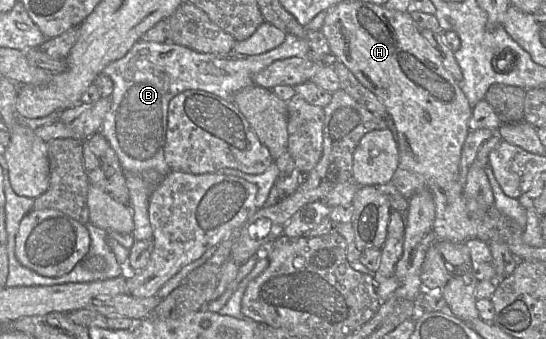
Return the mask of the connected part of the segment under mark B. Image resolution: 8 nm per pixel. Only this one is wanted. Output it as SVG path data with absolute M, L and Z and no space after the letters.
M286 34L285 40L278 47L259 55L245 55L233 51L226 54L200 53L171 42L139 40L122 58L103 68L102 73L112 80L113 92L110 97L111 107L100 131L116 152L126 173L129 206L134 221L131 235L134 240L153 237L148 215L149 198L153 190L142 179L141 174L147 170L155 170L166 176L171 171L164 156L170 100L186 90L201 90L224 100L232 100L238 91L254 85L253 76L273 62L309 56L308 38L299 38L292 34Z

